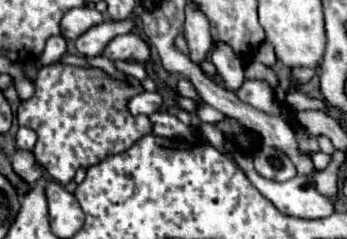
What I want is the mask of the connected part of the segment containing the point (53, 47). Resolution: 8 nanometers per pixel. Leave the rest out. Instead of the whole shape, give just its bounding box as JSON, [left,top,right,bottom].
[38,35,66,65]

